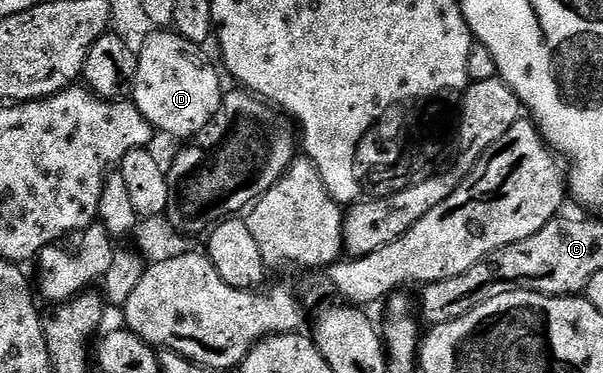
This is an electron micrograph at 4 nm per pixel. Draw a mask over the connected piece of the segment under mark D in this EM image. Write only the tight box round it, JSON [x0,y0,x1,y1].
[130,28,222,140]

